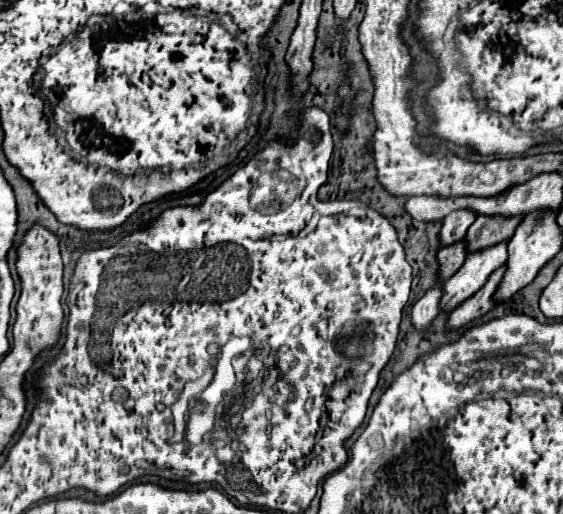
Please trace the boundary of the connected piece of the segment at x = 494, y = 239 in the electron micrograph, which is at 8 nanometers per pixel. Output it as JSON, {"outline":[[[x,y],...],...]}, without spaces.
{"outline":[[[477,216],[477,220],[467,230],[465,248],[471,254],[507,242],[517,226],[519,224],[515,224],[515,220],[483,220],[483,216]]]}

